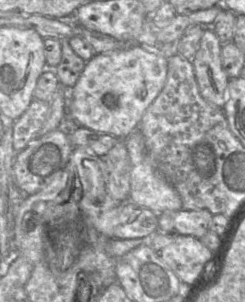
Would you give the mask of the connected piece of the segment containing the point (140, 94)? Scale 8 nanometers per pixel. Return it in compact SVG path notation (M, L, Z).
M129 43L120 50L95 54L86 62L85 68L74 87L68 89L67 114L77 126L109 134L119 140L125 140L133 131L138 129L145 111L164 88L167 70L167 58L136 43Z

